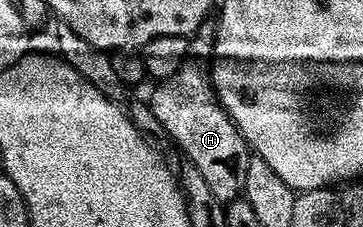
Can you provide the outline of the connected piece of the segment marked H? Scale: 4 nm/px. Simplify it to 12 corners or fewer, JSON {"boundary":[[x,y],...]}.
{"boundary":[[215,23],[150,107],[214,198],[243,193],[250,149],[216,96]]}

